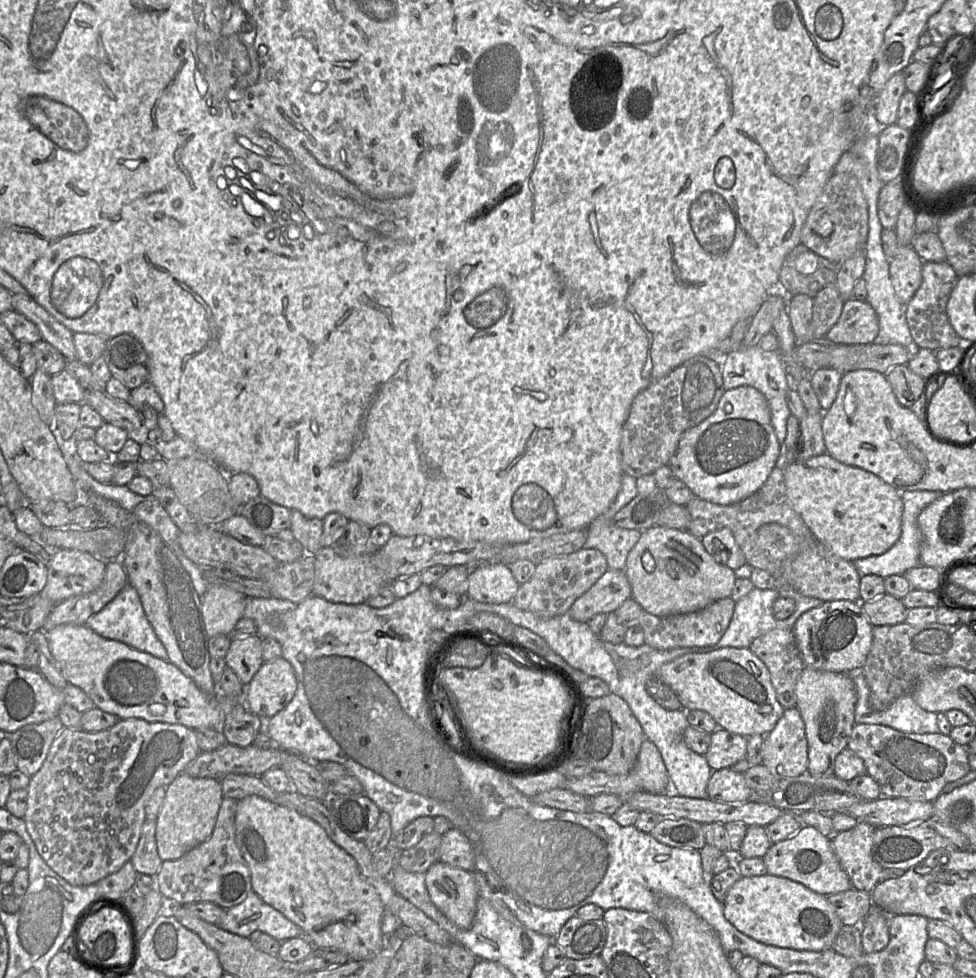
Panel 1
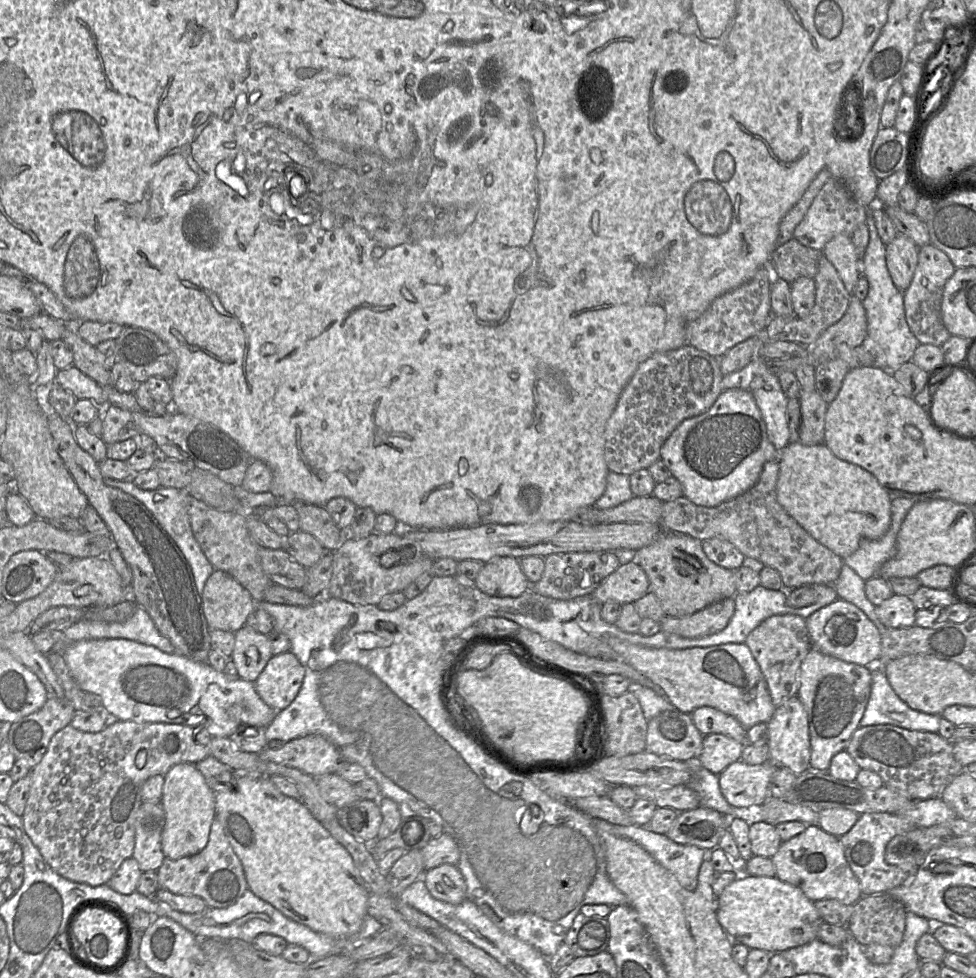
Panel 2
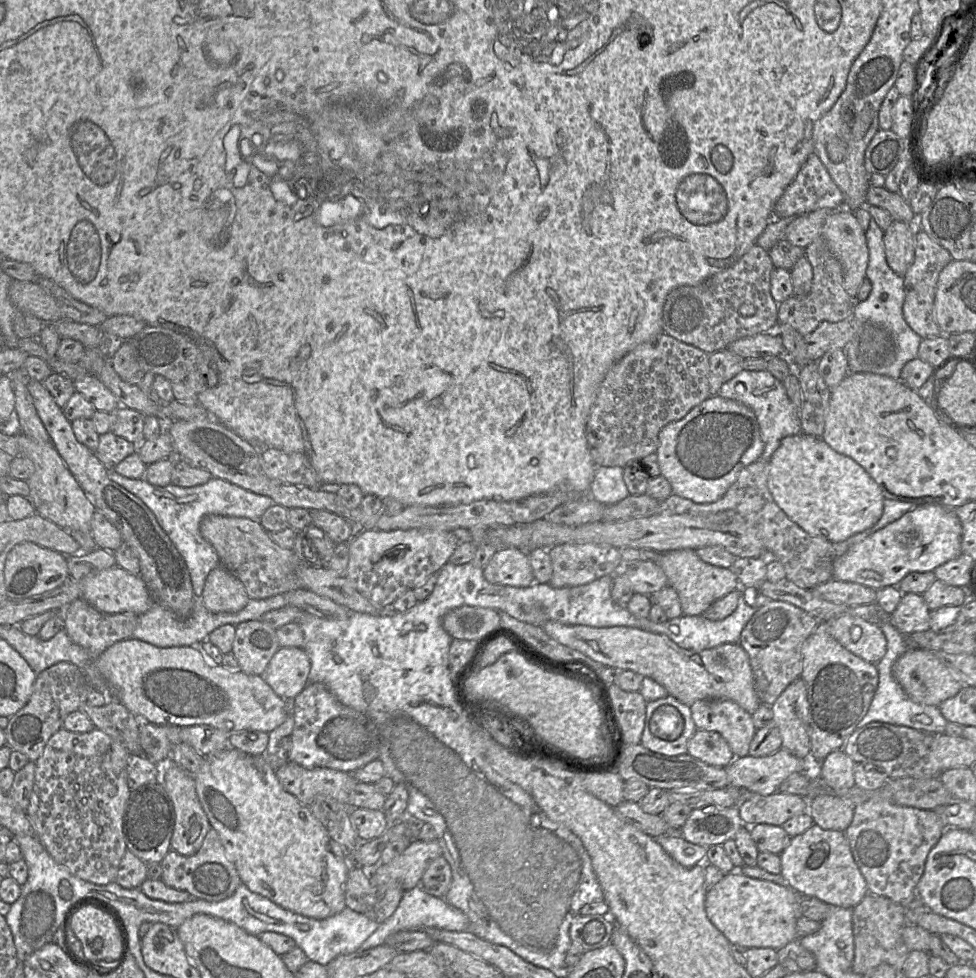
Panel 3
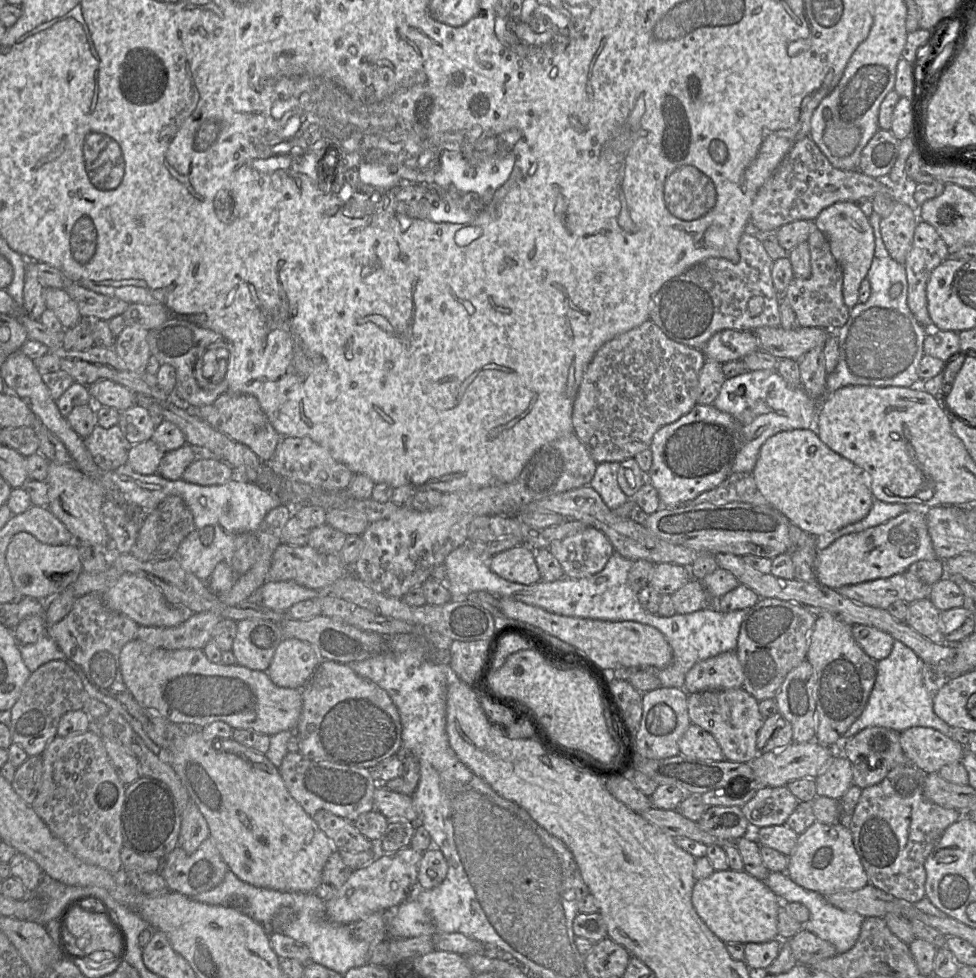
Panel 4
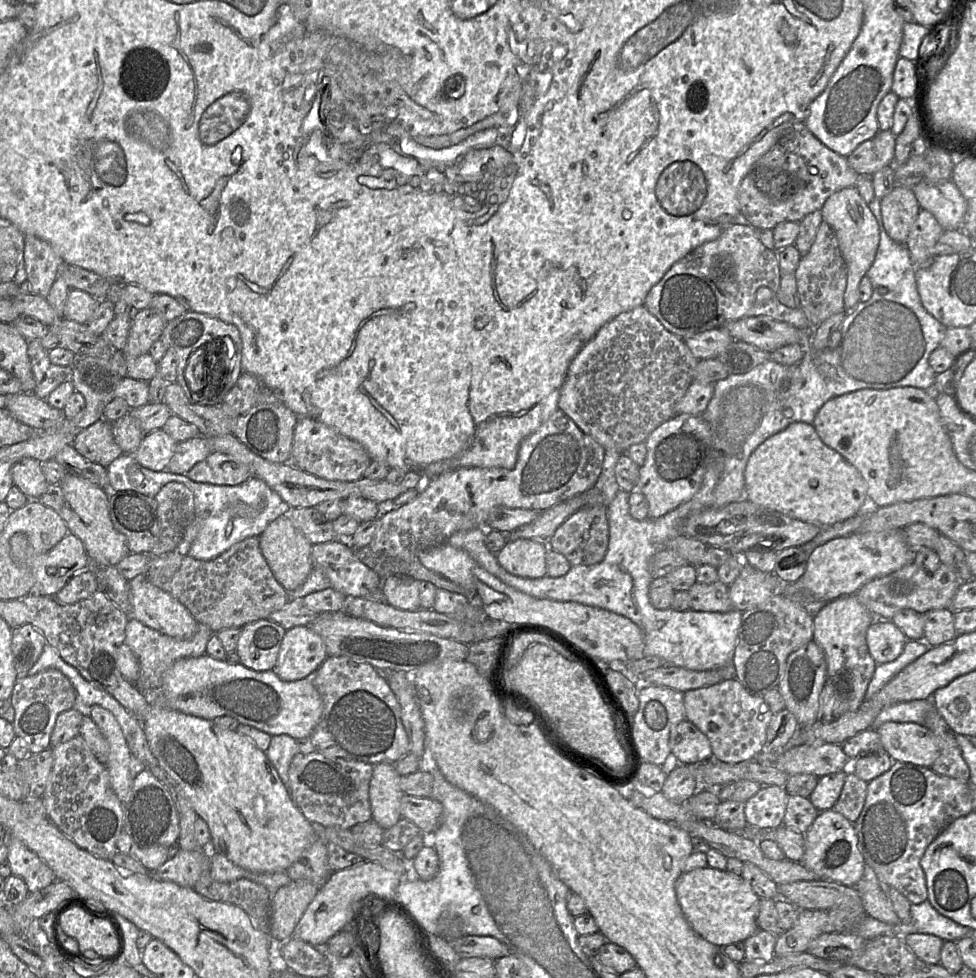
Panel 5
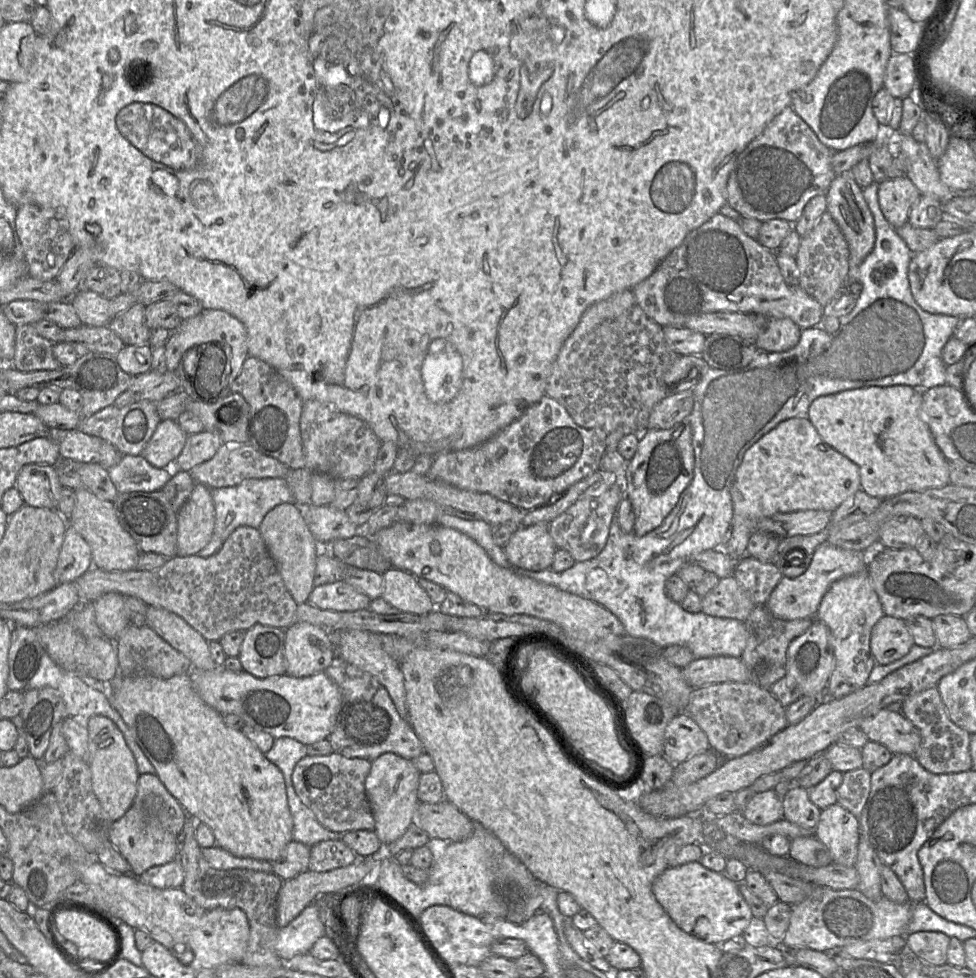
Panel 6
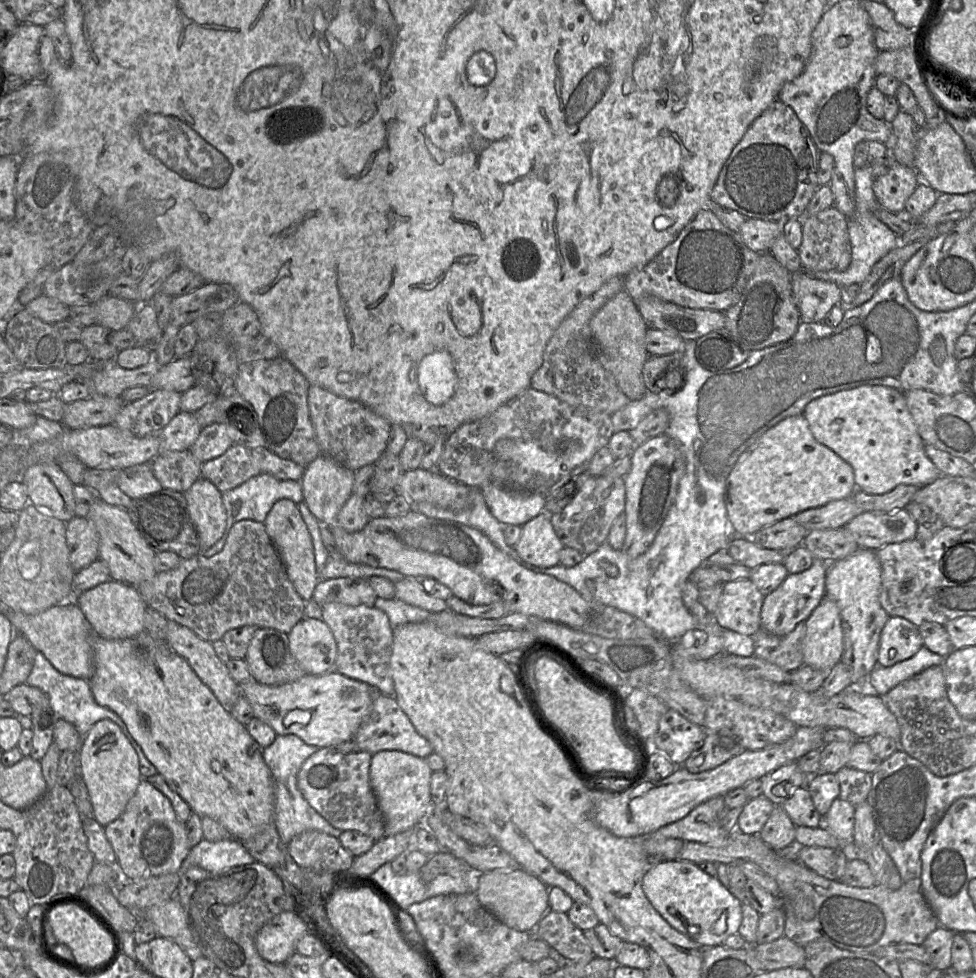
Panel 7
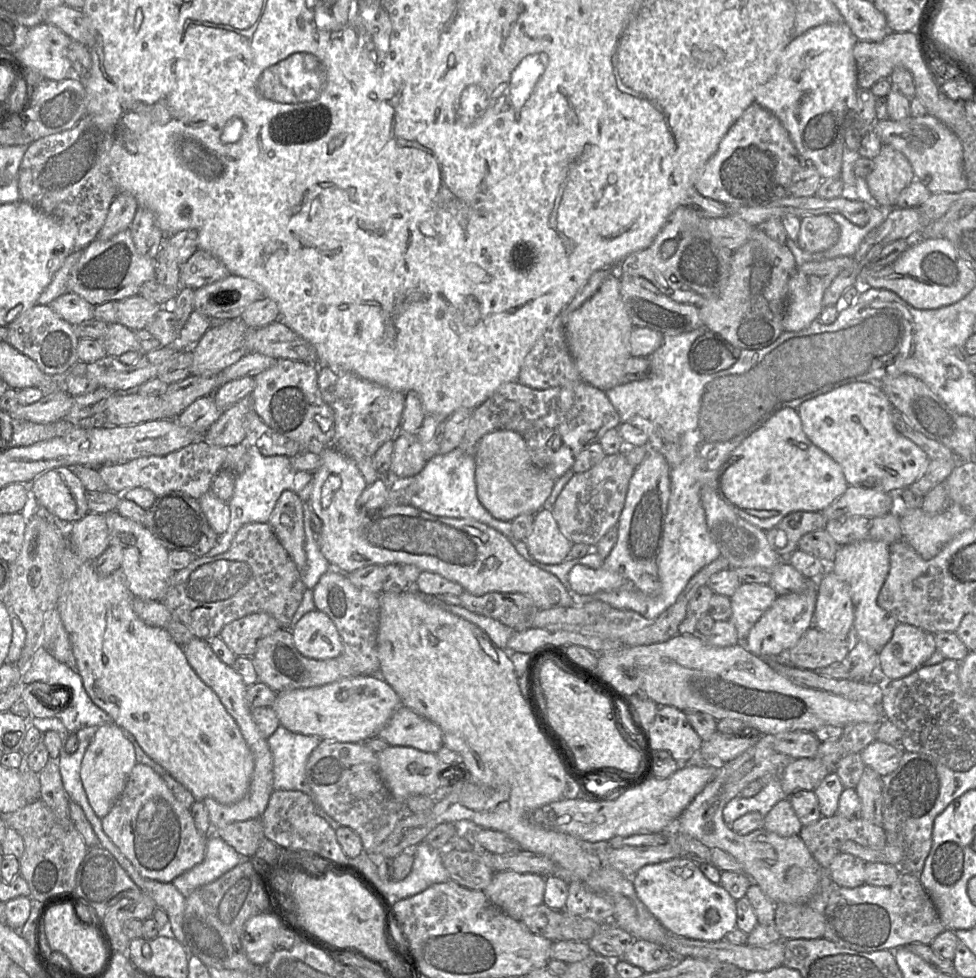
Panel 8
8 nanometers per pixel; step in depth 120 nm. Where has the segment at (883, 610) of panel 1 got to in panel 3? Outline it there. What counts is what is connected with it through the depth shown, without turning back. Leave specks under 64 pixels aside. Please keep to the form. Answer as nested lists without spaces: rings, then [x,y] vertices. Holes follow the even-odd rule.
[[[903,593],[889,622],[903,635],[930,630],[930,609],[923,595]]]

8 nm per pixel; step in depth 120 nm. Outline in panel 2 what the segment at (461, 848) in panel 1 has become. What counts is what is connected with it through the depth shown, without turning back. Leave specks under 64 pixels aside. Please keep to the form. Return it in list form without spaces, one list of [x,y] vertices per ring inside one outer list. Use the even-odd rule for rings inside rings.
[[[446,833],[432,838],[421,851],[425,871],[442,864],[457,865],[460,859],[460,849],[456,841]]]

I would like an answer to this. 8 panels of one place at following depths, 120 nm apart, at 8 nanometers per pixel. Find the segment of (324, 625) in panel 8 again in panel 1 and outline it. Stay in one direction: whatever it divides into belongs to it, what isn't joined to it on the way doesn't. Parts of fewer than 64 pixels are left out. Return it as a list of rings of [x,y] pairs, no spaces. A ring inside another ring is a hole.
[[[283,657],[264,662],[250,683],[244,686],[243,701],[247,709],[261,719],[270,719],[284,709],[297,691],[297,680],[292,665]]]

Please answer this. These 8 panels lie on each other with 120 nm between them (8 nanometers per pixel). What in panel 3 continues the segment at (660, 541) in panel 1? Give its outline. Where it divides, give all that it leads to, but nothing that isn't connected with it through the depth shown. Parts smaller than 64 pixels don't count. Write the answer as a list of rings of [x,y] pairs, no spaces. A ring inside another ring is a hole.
[[[680,549],[658,553],[654,560],[664,571],[668,586],[678,594],[683,615],[704,613],[715,601],[739,588],[739,581],[730,568],[721,568],[702,561],[695,550]]]

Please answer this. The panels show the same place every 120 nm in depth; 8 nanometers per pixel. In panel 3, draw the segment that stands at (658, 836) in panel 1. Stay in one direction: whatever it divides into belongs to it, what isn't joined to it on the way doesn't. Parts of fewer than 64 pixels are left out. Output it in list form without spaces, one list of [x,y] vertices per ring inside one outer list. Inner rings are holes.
[[[708,805],[693,809],[678,832],[685,840],[706,848],[734,840],[743,826],[738,807]]]

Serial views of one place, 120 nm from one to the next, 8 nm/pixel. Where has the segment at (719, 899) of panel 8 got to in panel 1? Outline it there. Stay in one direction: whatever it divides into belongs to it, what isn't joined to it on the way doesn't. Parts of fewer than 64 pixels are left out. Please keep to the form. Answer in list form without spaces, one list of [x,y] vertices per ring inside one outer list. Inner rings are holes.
[[[771,874],[741,877],[723,902],[725,918],[740,932],[766,945],[806,951],[831,948],[843,924],[827,897],[799,882]]]

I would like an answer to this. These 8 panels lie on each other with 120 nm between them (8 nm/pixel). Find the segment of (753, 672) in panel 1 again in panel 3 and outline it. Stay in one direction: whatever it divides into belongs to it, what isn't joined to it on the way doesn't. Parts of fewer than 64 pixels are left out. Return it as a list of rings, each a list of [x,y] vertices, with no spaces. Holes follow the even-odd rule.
[[[548,621],[543,630],[559,643],[578,650],[593,661],[619,670],[631,670],[662,685],[669,695],[687,706],[703,699],[728,699],[751,715],[760,705],[754,688],[749,656],[739,643],[723,644],[700,652],[679,647],[664,634],[635,627],[591,627]]]

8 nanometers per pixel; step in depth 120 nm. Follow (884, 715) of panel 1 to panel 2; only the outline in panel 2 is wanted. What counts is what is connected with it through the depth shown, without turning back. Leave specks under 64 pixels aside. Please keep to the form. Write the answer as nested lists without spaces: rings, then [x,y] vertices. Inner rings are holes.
[[[870,667],[871,693],[860,727],[889,724],[911,731],[938,733],[940,715],[910,708],[894,691],[883,669]]]

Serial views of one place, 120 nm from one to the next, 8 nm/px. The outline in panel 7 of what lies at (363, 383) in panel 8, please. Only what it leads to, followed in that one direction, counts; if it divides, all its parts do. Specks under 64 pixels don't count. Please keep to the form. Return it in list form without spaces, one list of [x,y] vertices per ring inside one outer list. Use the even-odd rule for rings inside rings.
[[[311,385],[308,406],[321,454],[357,471],[375,464],[386,451],[392,424],[360,402],[338,396],[321,386]]]

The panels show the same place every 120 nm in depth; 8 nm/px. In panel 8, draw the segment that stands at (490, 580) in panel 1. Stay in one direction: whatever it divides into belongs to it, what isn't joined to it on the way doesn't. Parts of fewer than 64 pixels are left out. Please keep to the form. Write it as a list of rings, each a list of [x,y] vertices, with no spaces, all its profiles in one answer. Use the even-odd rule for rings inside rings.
[[[544,508],[534,515],[533,531],[525,544],[534,558],[546,565],[564,562],[573,546],[561,532],[552,512]]]

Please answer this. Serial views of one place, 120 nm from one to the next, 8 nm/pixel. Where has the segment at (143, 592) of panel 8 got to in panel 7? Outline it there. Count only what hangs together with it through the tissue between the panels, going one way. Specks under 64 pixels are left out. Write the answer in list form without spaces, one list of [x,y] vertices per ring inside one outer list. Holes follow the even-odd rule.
[[[97,498],[86,516],[95,526],[99,538],[99,559],[109,568],[110,578],[136,587],[154,577],[156,551],[141,536],[126,509],[109,505]]]

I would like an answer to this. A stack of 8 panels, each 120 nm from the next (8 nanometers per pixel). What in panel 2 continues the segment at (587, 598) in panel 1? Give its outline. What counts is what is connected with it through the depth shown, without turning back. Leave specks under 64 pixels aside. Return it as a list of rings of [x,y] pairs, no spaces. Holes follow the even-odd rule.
[[[635,562],[620,565],[590,595],[601,604],[615,601],[634,603],[649,592],[649,580],[644,570]]]

